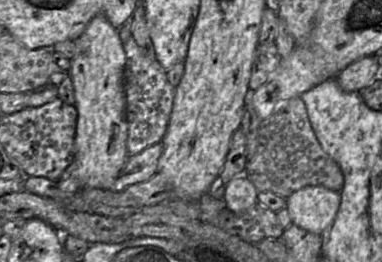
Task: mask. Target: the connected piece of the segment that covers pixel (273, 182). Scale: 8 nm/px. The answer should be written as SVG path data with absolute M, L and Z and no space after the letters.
M301 96L281 102L278 110L261 121L258 129L257 148L254 156L247 161L244 174L258 191L270 191L285 199L306 186L323 186L340 192L344 185L343 172L340 166L322 149Z

